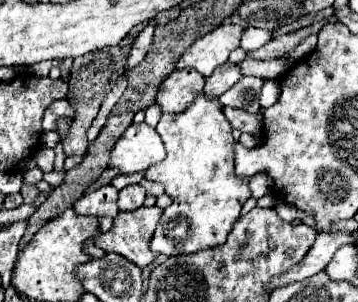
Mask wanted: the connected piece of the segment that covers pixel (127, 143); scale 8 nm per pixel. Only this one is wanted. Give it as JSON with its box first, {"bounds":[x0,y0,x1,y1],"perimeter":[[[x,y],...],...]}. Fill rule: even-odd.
{"bounds":[108,123,166,175],"perimeter":[[[130,123],[110,151],[108,167],[132,175],[162,161],[166,155],[160,135],[146,123]]]}

